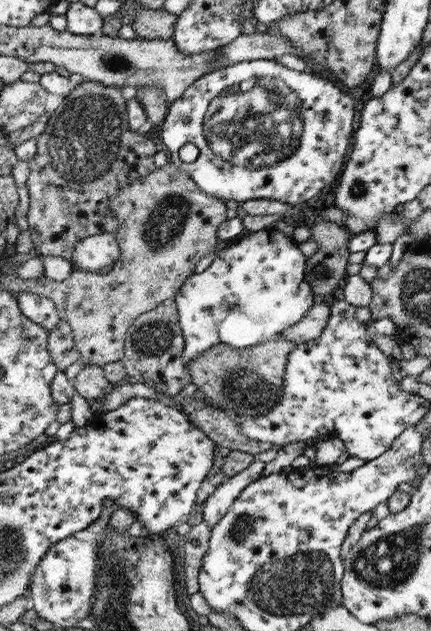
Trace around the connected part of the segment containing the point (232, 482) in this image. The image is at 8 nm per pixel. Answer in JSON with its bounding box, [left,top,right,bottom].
[202,460,265,528]

